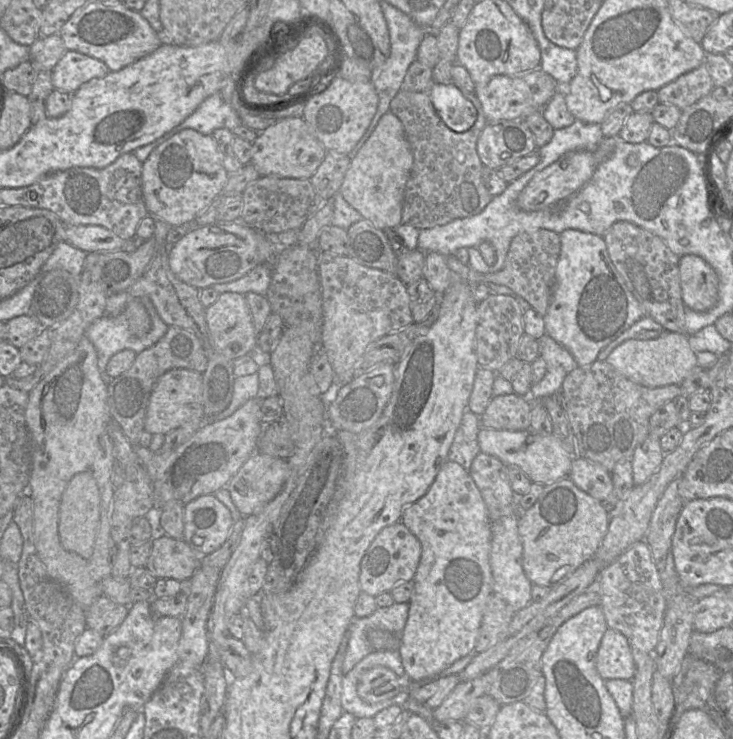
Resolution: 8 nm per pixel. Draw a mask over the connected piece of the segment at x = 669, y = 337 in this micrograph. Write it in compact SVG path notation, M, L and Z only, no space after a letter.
M665 330L656 339L626 340L610 353L606 362L632 382L648 388L680 385L689 372L698 365L697 354L689 344L688 335Z

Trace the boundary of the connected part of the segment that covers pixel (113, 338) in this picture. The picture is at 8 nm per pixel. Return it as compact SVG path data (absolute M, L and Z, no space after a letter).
M147 297L138 300L145 306L151 318L151 329L145 336L138 338L130 333L123 312L115 317L105 314L93 322L85 333L96 350L98 369L107 385L113 378L107 375L106 366L115 354L127 349L139 354L156 344L168 330L169 326L160 318L151 300Z

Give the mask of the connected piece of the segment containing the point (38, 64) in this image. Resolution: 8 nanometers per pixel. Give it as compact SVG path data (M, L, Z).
M59 34L40 36L29 47L29 60L36 71L52 71L67 50Z

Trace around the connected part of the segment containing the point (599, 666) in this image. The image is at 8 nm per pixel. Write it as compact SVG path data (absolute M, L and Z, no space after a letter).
M608 627L596 655L596 670L603 680L632 680L636 666L627 638L618 630Z

